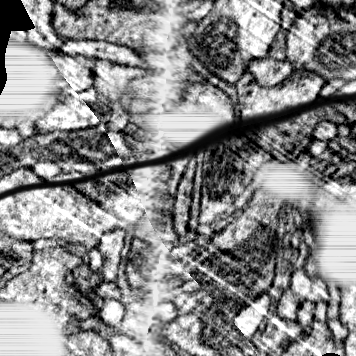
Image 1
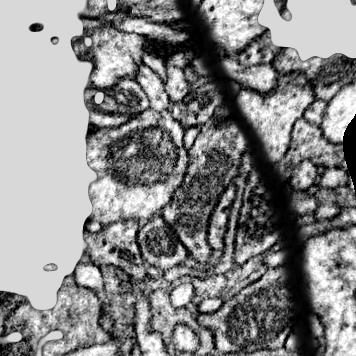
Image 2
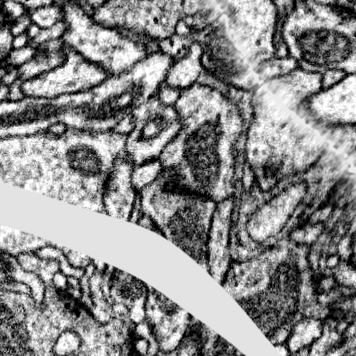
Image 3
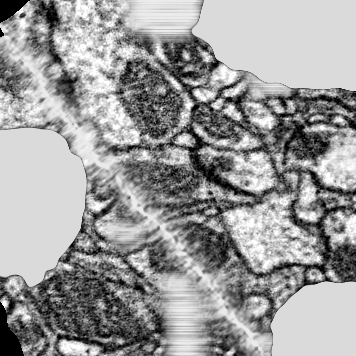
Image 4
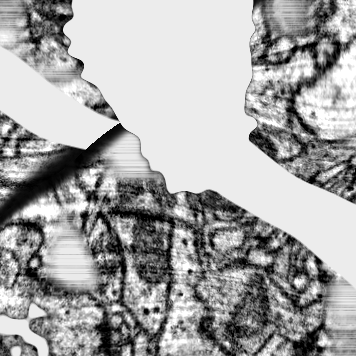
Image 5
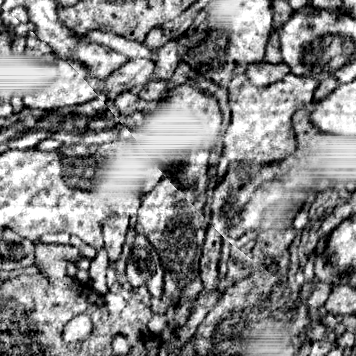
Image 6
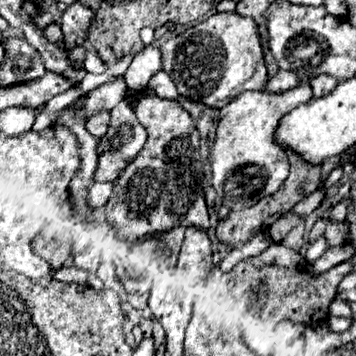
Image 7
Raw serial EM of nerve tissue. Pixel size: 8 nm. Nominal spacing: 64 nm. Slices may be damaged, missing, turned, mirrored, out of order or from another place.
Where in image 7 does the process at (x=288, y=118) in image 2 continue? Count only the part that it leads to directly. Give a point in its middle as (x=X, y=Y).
(x=244, y=137)

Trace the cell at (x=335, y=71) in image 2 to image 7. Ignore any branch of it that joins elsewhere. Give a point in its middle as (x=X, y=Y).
(x=306, y=39)

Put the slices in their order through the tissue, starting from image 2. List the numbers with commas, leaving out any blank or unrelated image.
2, 4, 1, 6, 3, 5, 7

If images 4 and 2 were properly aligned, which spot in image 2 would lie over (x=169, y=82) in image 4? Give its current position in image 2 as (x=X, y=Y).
(x=136, y=127)

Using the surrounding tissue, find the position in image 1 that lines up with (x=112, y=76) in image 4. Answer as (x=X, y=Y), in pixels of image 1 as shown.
(x=75, y=202)

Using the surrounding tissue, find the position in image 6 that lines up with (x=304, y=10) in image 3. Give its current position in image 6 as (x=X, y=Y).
(x=299, y=13)

